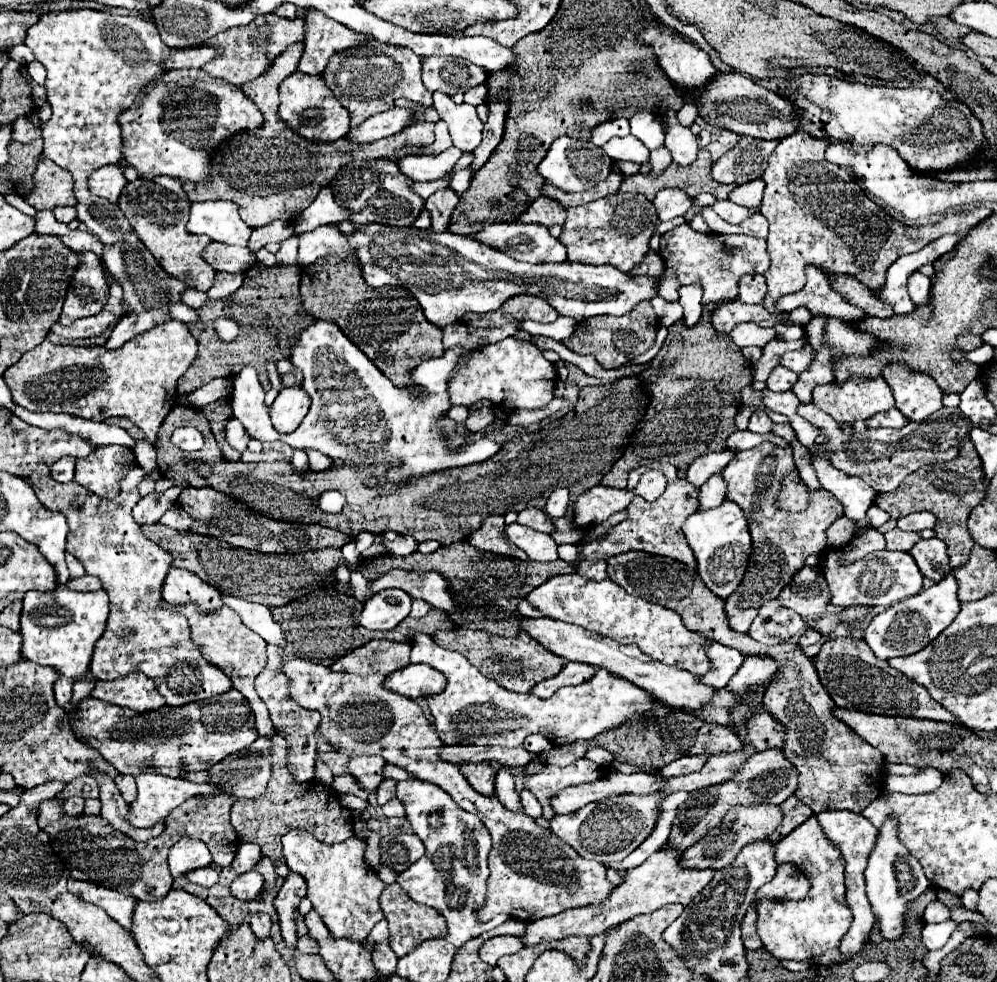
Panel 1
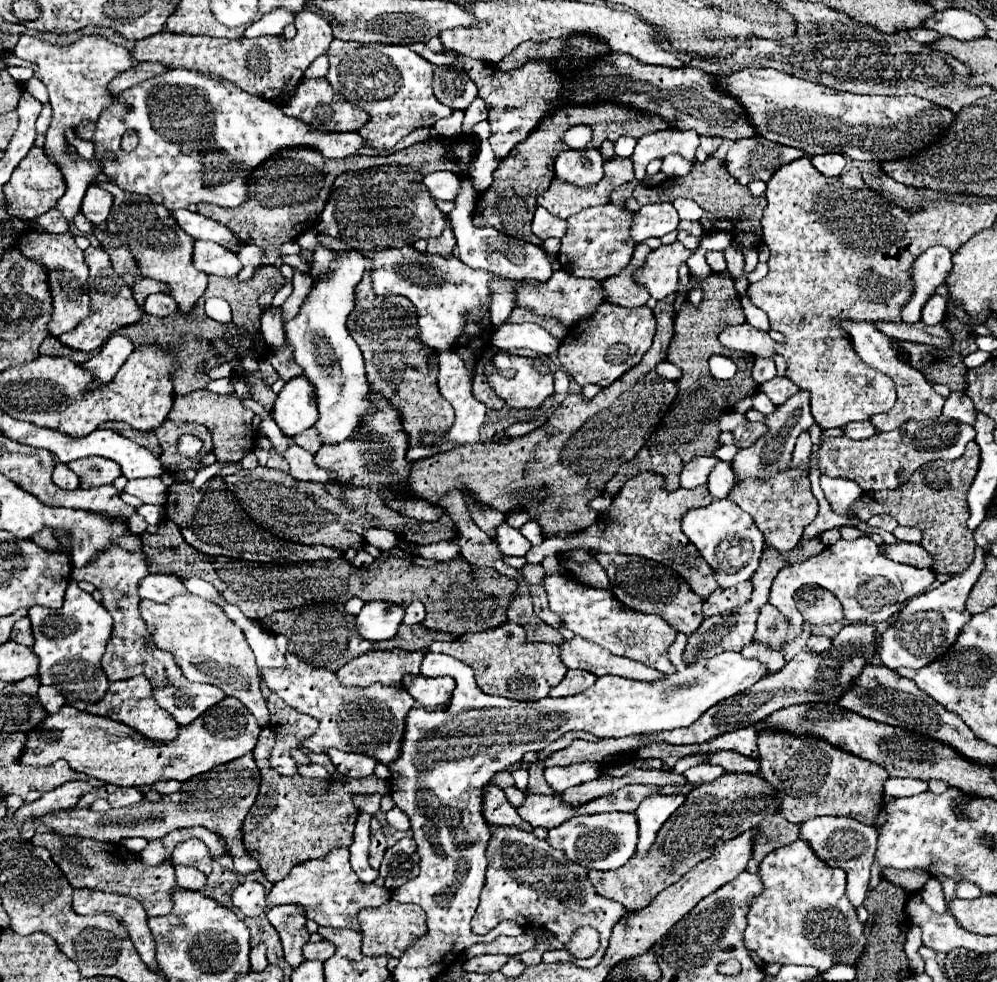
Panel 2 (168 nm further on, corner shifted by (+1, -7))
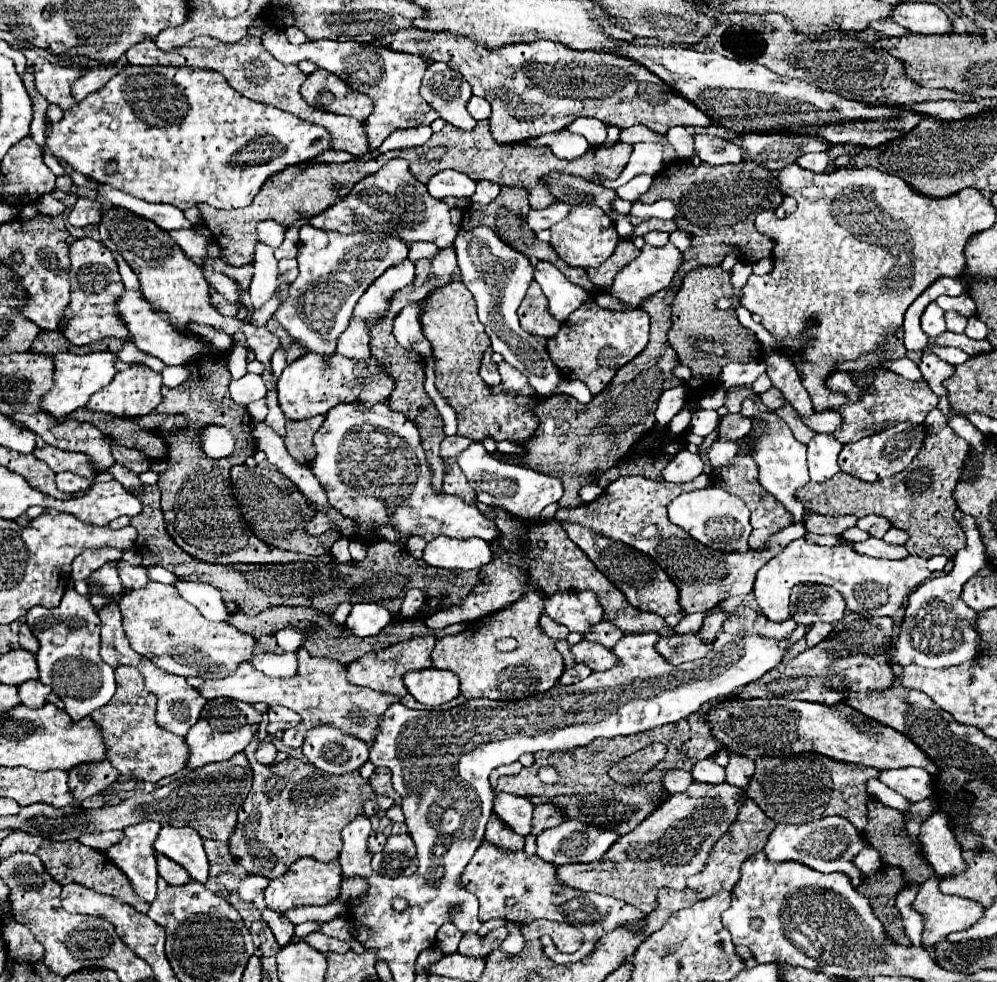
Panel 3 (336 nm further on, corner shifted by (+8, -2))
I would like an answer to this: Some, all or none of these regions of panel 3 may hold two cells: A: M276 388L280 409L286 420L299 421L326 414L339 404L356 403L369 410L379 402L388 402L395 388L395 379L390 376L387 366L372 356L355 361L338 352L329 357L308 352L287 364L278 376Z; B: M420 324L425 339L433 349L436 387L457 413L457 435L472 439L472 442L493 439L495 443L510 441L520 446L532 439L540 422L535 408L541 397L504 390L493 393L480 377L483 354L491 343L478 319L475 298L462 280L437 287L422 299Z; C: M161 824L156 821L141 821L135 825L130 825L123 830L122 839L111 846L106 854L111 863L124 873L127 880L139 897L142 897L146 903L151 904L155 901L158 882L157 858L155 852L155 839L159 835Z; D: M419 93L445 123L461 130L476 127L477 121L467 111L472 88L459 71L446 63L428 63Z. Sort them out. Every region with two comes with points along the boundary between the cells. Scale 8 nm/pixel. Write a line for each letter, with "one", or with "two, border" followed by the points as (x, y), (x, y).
A: one
B: one
C: one
D: one

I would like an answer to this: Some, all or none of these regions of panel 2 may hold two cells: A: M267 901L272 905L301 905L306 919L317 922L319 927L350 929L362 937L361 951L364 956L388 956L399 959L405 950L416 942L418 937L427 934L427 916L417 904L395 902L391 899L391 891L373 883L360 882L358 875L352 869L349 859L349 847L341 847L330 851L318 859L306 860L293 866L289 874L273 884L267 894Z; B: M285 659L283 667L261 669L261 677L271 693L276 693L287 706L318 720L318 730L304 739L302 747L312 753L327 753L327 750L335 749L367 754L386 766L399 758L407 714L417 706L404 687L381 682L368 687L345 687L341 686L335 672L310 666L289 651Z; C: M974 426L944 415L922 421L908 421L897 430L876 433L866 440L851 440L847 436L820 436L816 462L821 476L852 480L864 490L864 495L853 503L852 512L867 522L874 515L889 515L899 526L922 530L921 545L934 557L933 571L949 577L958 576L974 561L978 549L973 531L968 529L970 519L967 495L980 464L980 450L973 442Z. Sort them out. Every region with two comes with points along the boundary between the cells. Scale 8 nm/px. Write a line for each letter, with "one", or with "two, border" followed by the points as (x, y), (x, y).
A: two, border (390, 899), (379, 906), (366, 906), (357, 914), (358, 925), (362, 932), (361, 935)
B: one
C: two, border (972, 441), (955, 459), (930, 460), (895, 488), (865, 493)

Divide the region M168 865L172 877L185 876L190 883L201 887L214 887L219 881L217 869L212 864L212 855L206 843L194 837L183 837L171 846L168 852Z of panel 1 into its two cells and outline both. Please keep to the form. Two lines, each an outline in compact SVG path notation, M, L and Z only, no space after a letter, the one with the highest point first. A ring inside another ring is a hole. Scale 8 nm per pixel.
M183 837L168 852L171 876L179 878L199 867L212 866L212 855L206 843L194 837Z
M214 865L193 869L193 871L188 871L184 876L190 883L201 887L214 887L219 881L219 875Z

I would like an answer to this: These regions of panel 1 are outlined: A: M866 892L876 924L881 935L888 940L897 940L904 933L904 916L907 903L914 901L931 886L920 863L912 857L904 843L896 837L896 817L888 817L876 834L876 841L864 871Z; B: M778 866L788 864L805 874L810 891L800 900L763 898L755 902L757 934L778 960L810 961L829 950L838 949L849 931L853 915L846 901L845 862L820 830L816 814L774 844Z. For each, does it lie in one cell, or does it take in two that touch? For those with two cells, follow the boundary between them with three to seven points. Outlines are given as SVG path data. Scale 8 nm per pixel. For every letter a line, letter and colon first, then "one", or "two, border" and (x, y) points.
A: one
B: one

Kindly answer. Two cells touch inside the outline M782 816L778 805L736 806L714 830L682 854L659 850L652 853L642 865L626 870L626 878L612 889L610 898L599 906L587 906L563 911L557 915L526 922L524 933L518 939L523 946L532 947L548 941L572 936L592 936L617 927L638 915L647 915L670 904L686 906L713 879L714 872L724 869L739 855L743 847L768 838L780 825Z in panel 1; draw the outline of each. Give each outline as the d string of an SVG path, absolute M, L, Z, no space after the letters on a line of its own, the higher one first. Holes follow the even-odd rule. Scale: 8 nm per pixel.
M778 805L736 806L730 809L721 825L714 827L714 830L707 832L694 847L680 854L679 867L693 871L713 870L713 872L724 869L736 859L743 847L768 838L780 825L780 820L782 816Z
M659 850L652 853L642 865L626 870L626 878L612 889L610 898L599 906L587 906L563 911L557 915L526 922L524 933L518 939L523 946L532 947L548 941L566 939L572 936L592 936L617 927L638 915L647 915L670 904L686 906L713 879L713 870L693 871L679 867L678 853Z

